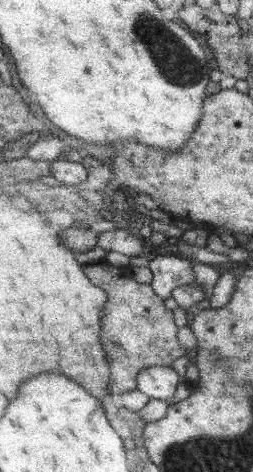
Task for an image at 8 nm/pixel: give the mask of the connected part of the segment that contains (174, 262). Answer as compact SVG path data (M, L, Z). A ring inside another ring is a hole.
M174 256L154 258L148 266L154 275L153 289L162 298L172 297L173 290L179 286L197 284L198 276L192 268L194 261L191 258L182 259Z

